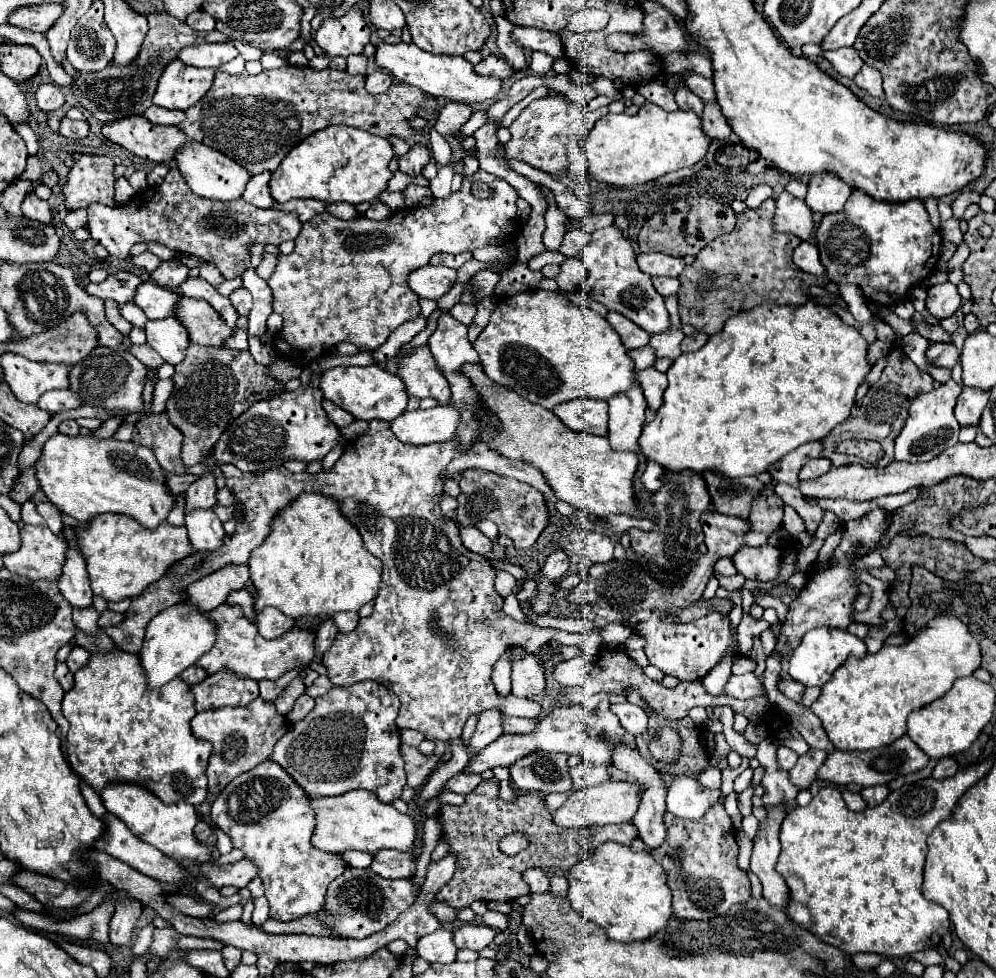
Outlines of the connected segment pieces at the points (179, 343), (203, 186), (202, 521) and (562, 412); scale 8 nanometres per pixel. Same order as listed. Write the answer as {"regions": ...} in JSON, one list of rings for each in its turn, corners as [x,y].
{"regions":[[[[167,317],[159,321],[147,321],[145,325],[147,343],[171,365],[183,361],[189,349],[187,327],[177,317]]],[[[193,141],[183,145],[183,149],[179,149],[175,161],[177,161],[179,171],[185,177],[187,185],[191,187],[191,191],[203,199],[213,199],[213,201],[223,201],[223,203],[235,201],[243,195],[247,181],[253,177],[247,169],[243,169],[235,161],[231,161],[227,155],[223,155],[207,145],[193,143]]],[[[191,511],[185,515],[185,527],[189,531],[189,541],[193,545],[193,551],[203,551],[207,555],[219,551],[219,545],[223,545],[223,525],[217,519],[217,515],[207,511]]],[[[573,399],[557,405],[553,413],[573,431],[607,435],[607,401]]]]}

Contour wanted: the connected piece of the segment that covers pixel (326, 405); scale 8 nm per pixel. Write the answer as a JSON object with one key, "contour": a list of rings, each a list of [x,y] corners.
{"contour":[[[325,399],[325,401],[323,401],[323,409],[325,409],[329,421],[335,423],[339,429],[341,429],[341,427],[347,427],[347,425],[351,425],[351,423],[355,421],[355,417],[351,417],[351,413],[339,409],[333,401],[327,401],[327,399]]]}

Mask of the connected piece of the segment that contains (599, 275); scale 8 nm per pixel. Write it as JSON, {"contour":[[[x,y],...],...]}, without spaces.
{"contour":[[[615,225],[593,231],[591,243],[583,249],[579,257],[589,271],[587,281],[581,285],[581,291],[585,291],[589,299],[605,305],[609,311],[617,311],[625,315],[641,329],[645,329],[649,335],[665,333],[669,329],[671,321],[669,321],[669,311],[665,307],[665,297],[653,287],[651,275],[639,269],[637,253],[631,241],[625,239]]]}

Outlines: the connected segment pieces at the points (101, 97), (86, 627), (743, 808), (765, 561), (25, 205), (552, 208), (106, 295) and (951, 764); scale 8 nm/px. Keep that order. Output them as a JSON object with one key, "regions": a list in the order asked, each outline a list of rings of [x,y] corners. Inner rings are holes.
{"regions":[[[[153,13],[147,19],[149,19],[149,33],[145,35],[143,49],[133,63],[125,65],[123,69],[109,63],[99,73],[81,75],[79,79],[75,79],[75,85],[77,85],[77,89],[73,91],[75,99],[79,101],[81,107],[85,107],[89,113],[93,113],[93,117],[99,121],[109,123],[109,121],[117,121],[117,119],[131,117],[131,115],[141,115],[147,107],[151,107],[151,97],[155,93],[159,75],[163,73],[165,65],[169,61],[173,61],[183,47],[189,45],[189,39],[193,39],[193,43],[209,43],[209,41],[225,43],[225,41],[229,41],[217,29],[213,29],[209,33],[193,31],[193,29],[189,29],[187,23],[171,17],[169,13]]],[[[89,607],[89,609],[73,609],[73,621],[75,621],[75,627],[87,635],[95,635],[99,631],[99,625],[97,625],[97,619],[99,619],[99,613]]],[[[749,787],[749,789],[745,789],[745,791],[739,795],[739,811],[741,811],[741,815],[751,815],[751,813],[753,813],[753,807],[751,807],[753,791],[755,791],[755,787]]],[[[769,543],[761,547],[741,547],[733,555],[737,573],[753,581],[773,581],[781,573],[781,551]]],[[[33,193],[25,197],[25,201],[21,203],[21,211],[27,219],[31,221],[39,221],[39,223],[49,223],[51,221],[51,211],[49,211],[49,203],[37,199]]],[[[539,185],[539,193],[547,201],[547,209],[545,209],[547,229],[543,233],[543,243],[545,243],[545,249],[557,251],[559,245],[561,245],[561,241],[563,241],[563,235],[565,235],[565,221],[567,221],[567,217],[559,211],[559,207],[555,203],[555,195],[551,193],[551,189]]],[[[117,271],[113,275],[109,275],[99,285],[89,283],[85,287],[85,291],[89,295],[99,297],[99,299],[115,299],[119,305],[123,305],[123,303],[131,303],[135,299],[135,289],[141,283],[143,283],[141,277],[137,277],[133,273],[127,273],[127,271]]],[[[945,757],[945,759],[941,759],[941,761],[935,765],[933,777],[935,777],[935,779],[947,779],[947,777],[955,775],[957,771],[959,771],[959,763],[957,763],[953,757]]]]}

